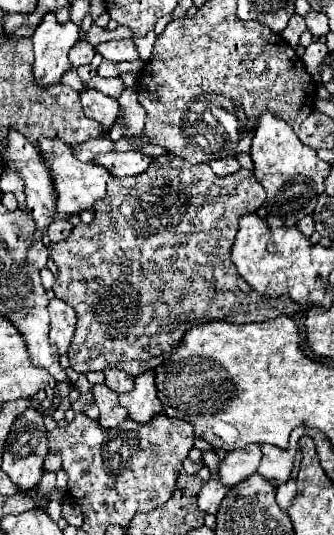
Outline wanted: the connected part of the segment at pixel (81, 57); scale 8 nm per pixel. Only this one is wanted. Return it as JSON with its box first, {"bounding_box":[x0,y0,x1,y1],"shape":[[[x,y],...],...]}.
{"bounding_box":[69,40,95,68],"shape":[[[79,40],[79,42],[71,48],[71,52],[69,52],[69,60],[71,60],[71,66],[73,66],[73,68],[79,68],[79,66],[83,66],[83,64],[91,64],[93,56],[95,56],[95,50],[93,50],[93,46],[91,46],[89,42],[85,42],[85,40]]]}

